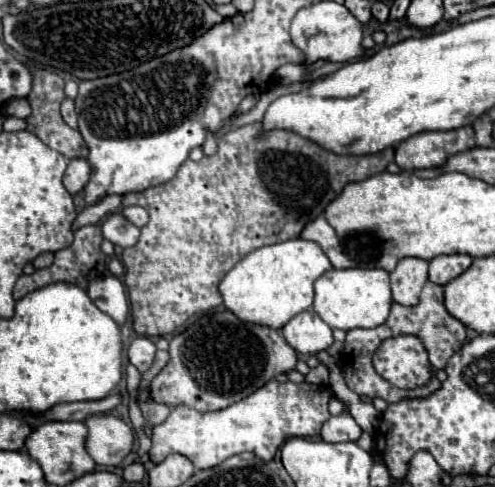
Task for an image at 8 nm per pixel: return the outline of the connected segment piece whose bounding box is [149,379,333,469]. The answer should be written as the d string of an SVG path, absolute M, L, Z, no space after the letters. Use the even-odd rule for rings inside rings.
M269 381L265 383L261 389L257 389L257 393L251 393L249 397L245 397L245 401L239 401L237 405L229 405L229 409L221 409L221 411L213 411L213 413L201 413L189 407L173 407L171 415L167 417L165 423L157 425L153 429L151 435L151 459L155 463L161 463L169 453L179 453L187 459L191 459L191 463L195 465L195 469L209 469L219 465L221 461L229 459L235 453L243 453L243 451L251 451L255 453L259 459L273 459L277 449L291 437L317 437L321 431L321 425L331 417L329 415L329 401L333 399L333 391L329 387L317 387L311 383L293 383L293 381Z

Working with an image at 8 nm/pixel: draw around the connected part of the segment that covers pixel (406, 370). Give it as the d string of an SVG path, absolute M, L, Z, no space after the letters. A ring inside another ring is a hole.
M415 335L385 339L373 353L373 365L383 379L399 389L417 389L431 379L427 349Z

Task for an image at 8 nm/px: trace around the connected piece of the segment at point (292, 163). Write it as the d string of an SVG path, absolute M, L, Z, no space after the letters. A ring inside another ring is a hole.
M251 123L251 125L243 125L243 127L237 127L237 129L231 129L227 131L223 137L217 139L217 153L211 155L211 157L203 157L201 161L185 161L185 165L181 165L181 169L177 171L177 177L173 177L173 181L165 183L165 185L157 185L153 189L145 189L141 193L127 193L123 195L123 207L129 207L129 205L141 205L147 209L149 213L149 223L141 229L141 237L137 241L137 245L129 247L129 249L123 249L123 267L125 267L125 287L127 287L127 293L129 293L129 303L131 303L131 317L133 317L133 329L137 335L143 335L143 337L163 337L163 335L171 335L175 333L177 327L181 327L189 317L193 317L195 313L199 311L209 311L217 305L221 305L221 295L219 295L219 281L225 277L225 273L237 265L245 255L249 255L251 251L255 251L257 247L263 247L263 245L275 245L275 243L281 243L281 241L289 241L293 237L297 237L303 229L305 223L313 221L317 215L323 213L323 209L329 205L329 201L333 201L347 183L353 183L353 181L363 181L365 177L371 177L371 175L377 175L377 173L383 173L387 163L393 161L393 149L385 149L381 153L375 153L375 155L361 155L361 157L347 157L347 155L335 155L331 151L325 151L323 147L299 137L297 133L293 131L281 131L281 129L275 129L275 131L269 131L269 133L263 133L261 131L261 123Z

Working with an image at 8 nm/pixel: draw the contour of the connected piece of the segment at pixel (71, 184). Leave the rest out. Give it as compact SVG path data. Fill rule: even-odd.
M73 159L67 165L63 185L71 195L77 195L79 191L85 189L85 185L89 183L89 177L91 177L91 167L89 167L87 159Z

